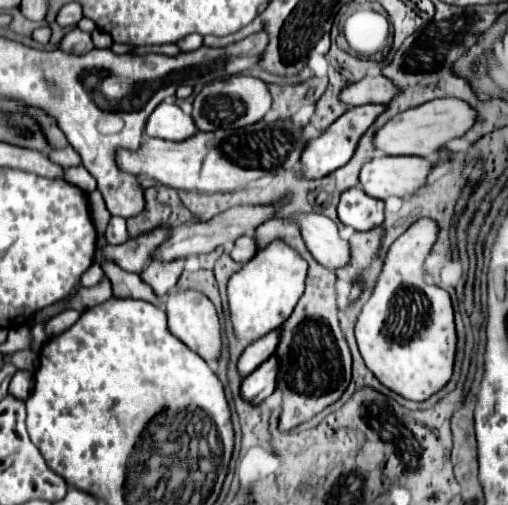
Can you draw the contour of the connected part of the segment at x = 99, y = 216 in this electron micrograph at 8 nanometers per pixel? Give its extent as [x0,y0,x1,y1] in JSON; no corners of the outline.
[88,189,110,245]

